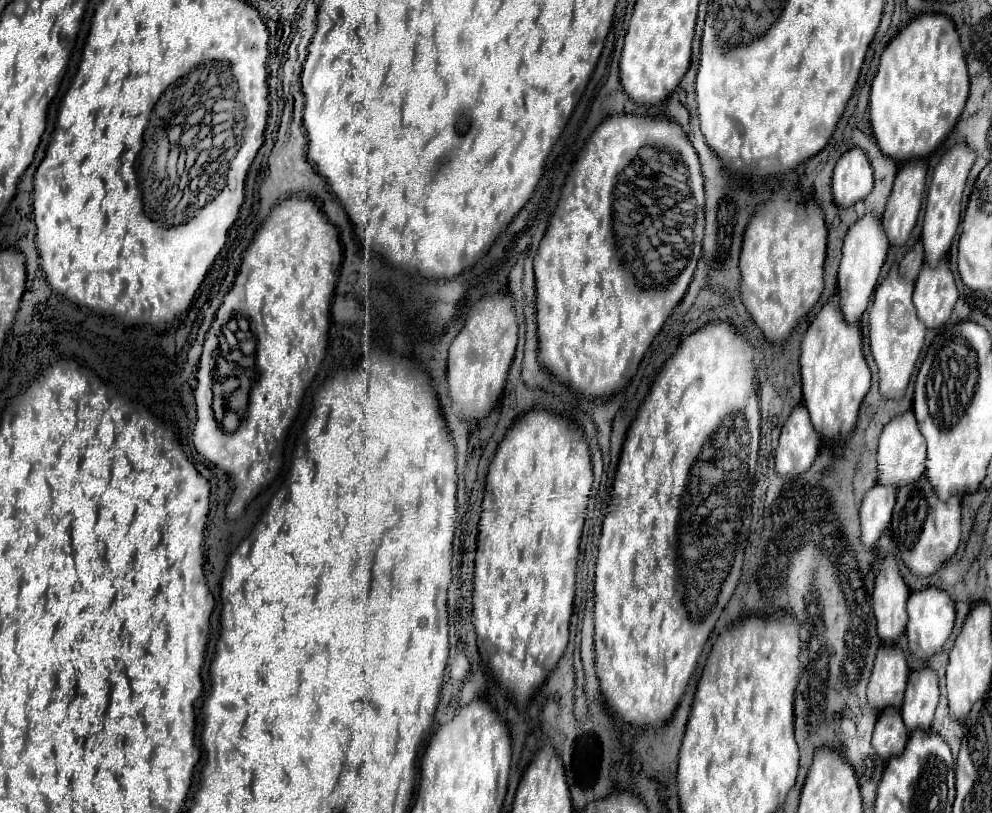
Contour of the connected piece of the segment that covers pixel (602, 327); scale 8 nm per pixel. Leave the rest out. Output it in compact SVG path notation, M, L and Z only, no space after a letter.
M633 114L623 116L611 116L607 118L589 138L581 154L577 156L577 162L573 164L573 170L569 172L557 210L551 216L549 228L545 232L545 238L541 240L539 254L535 256L535 282L537 282L537 336L539 336L539 362L559 378L559 382L571 386L573 390L581 392L583 396L603 398L609 394L615 394L621 390L637 372L639 362L643 360L647 348L651 346L653 338L663 328L665 320L673 312L673 308L681 302L685 296L689 282L693 278L693 272L697 268L699 256L701 256L701 242L703 242L703 176L701 176L701 164L697 158L697 152L693 150L691 142L687 140L685 132L677 122L671 122L667 118L643 118Z

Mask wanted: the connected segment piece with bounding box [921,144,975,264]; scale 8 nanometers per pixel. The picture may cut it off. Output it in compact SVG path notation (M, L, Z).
M957 144L947 150L947 154L941 158L939 166L933 172L929 194L927 194L927 206L925 206L925 218L923 218L923 238L921 238L927 264L937 264L941 258L947 256L947 252L951 248L951 242L953 242L959 222L961 222L961 198L963 198L965 182L967 182L973 162L975 162L975 152L969 150L965 144Z

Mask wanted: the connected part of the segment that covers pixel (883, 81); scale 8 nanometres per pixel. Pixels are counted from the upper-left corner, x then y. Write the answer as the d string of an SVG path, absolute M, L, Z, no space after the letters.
M943 14L917 16L889 42L871 84L871 126L881 152L897 162L927 158L955 128L967 96L967 62L953 20Z

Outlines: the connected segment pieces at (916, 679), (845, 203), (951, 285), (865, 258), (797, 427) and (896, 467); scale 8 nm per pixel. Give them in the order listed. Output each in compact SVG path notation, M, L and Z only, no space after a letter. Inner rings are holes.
M921 668L911 672L905 702L901 708L903 722L907 724L907 730L929 730L933 722L933 714L939 700L939 686L937 686L937 674L931 668Z
M861 148L845 152L833 172L833 200L841 208L855 206L873 190L873 168Z
M941 260L935 268L923 264L921 274L915 282L913 302L917 308L919 320L929 330L941 328L951 318L957 298L959 298L959 292L947 260Z
M865 214L859 218L847 232L843 242L843 258L839 266L839 296L841 296L841 310L849 324L855 324L861 320L863 312L867 310L867 304L877 288L877 280L881 274L881 266L887 258L889 242L881 228L881 222L873 214Z
M799 404L781 428L775 450L775 470L783 478L795 478L807 472L819 454L819 436L811 426L809 412Z
M905 412L897 418L893 418L885 428L879 438L879 452L877 452L877 462L879 462L879 484L889 484L901 488L903 484L913 484L915 480L921 478L925 472L925 438L919 432L917 420L913 412Z

